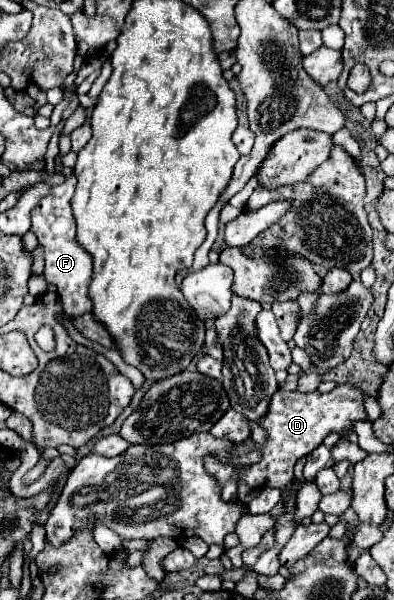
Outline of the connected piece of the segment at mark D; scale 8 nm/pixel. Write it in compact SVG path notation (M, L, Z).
M353 383L337 385L327 395L323 395L319 391L307 393L307 395L303 395L299 391L277 391L271 397L267 413L259 421L259 425L267 431L267 441L263 445L257 445L249 437L247 441L233 445L235 457L241 457L241 455L247 455L247 453L259 449L261 461L257 461L253 465L235 465L235 463L223 463L217 455L207 455L203 459L205 469L209 475L213 475L217 479L221 489L231 481L233 475L237 475L237 483L245 483L251 489L265 489L265 487L285 489L287 485L293 483L293 467L301 457L305 457L313 449L317 449L331 431L341 433L343 429L351 427L351 423L357 419L365 419L365 407L363 407L363 391Z

